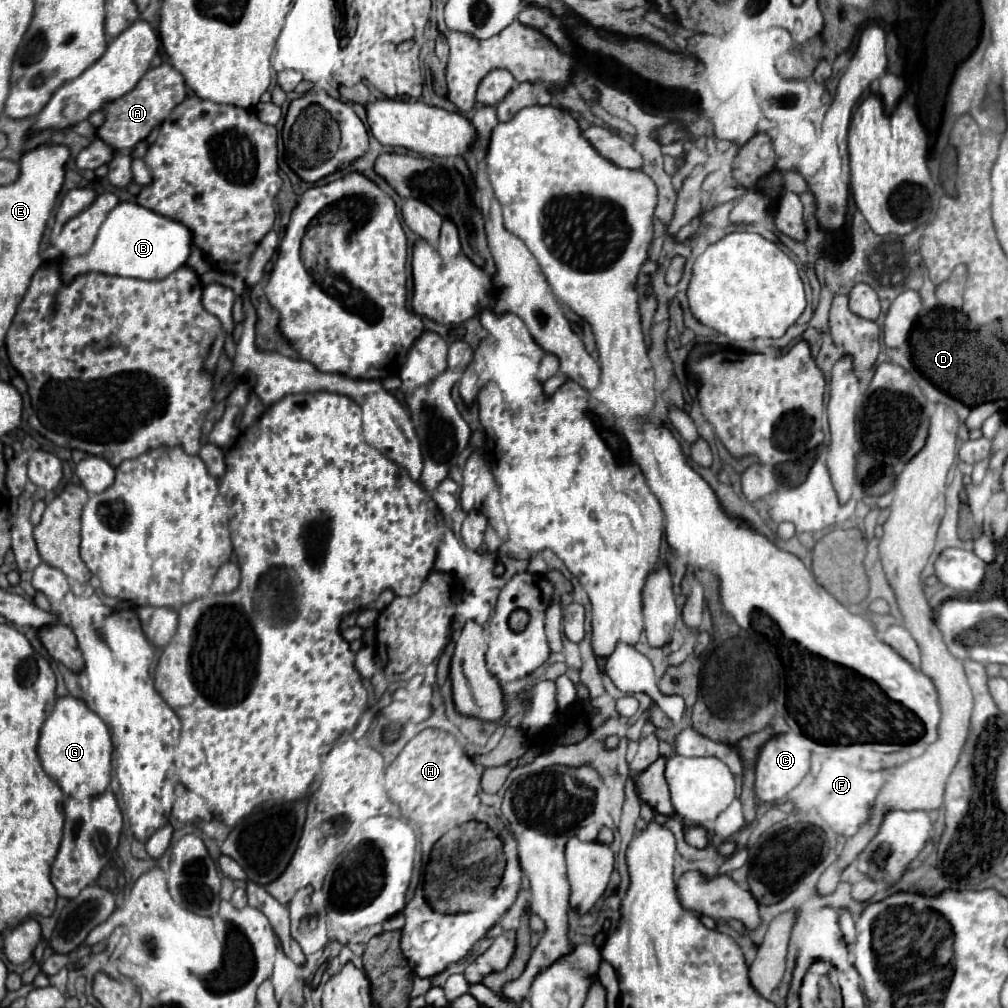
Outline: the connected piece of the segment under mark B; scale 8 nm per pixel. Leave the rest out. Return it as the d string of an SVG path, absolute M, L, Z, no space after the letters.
M118 203L102 223L92 249L86 255L76 259L66 259L64 275L74 277L78 273L106 273L118 277L136 277L136 279L164 279L186 263L190 257L192 241L190 231L164 215L158 215L138 203Z

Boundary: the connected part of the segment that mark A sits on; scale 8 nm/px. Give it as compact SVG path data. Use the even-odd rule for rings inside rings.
M163 63L160 67L156 67L156 69L150 69L130 93L126 93L124 97L120 97L120 99L116 99L116 101L106 105L106 109L104 109L106 121L96 131L96 135L102 141L106 141L110 147L114 147L114 151L116 151L114 159L108 163L108 181L112 185L126 187L132 181L132 171L130 171L130 163L132 163L130 151L132 151L132 147L138 141L146 139L150 135L150 131L160 121L164 121L170 115L170 111L180 101L184 101L184 97L186 97L184 77L172 65Z

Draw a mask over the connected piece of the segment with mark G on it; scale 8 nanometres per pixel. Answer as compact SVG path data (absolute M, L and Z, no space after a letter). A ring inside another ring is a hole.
M72 695L58 697L54 711L44 721L38 741L38 755L44 771L54 777L66 795L76 799L98 795L106 791L110 783L110 761L112 761L112 739L106 723L88 709L82 699Z

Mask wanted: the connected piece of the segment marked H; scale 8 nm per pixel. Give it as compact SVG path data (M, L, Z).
M426 729L420 735L416 735L404 751L394 759L388 773L388 783L392 783L388 795L390 801L400 807L400 815L406 817L412 823L418 823L422 829L422 845L434 845L446 831L452 827L458 827L462 823L474 821L480 813L480 799L478 799L478 787L480 787L480 775L476 771L474 761L466 755L460 741L440 729Z

